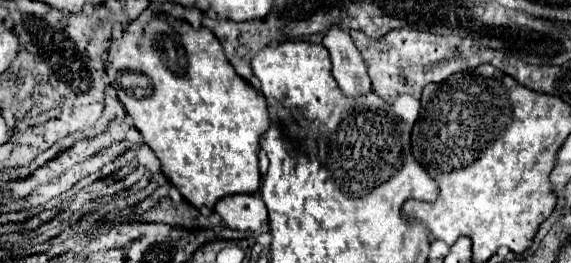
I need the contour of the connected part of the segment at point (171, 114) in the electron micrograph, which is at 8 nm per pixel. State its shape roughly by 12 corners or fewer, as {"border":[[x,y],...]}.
{"border":[[152,18],[106,72],[192,206],[260,188],[266,98]]}

